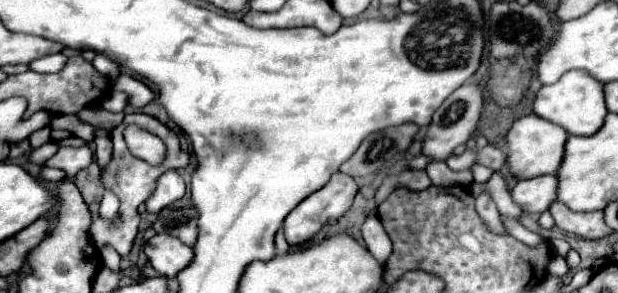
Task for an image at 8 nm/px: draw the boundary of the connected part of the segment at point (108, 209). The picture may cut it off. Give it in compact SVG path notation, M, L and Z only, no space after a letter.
M104 192L102 204L100 204L100 218L104 218L106 222L114 222L118 218L118 214L120 214L118 208L120 208L118 198L112 192Z

